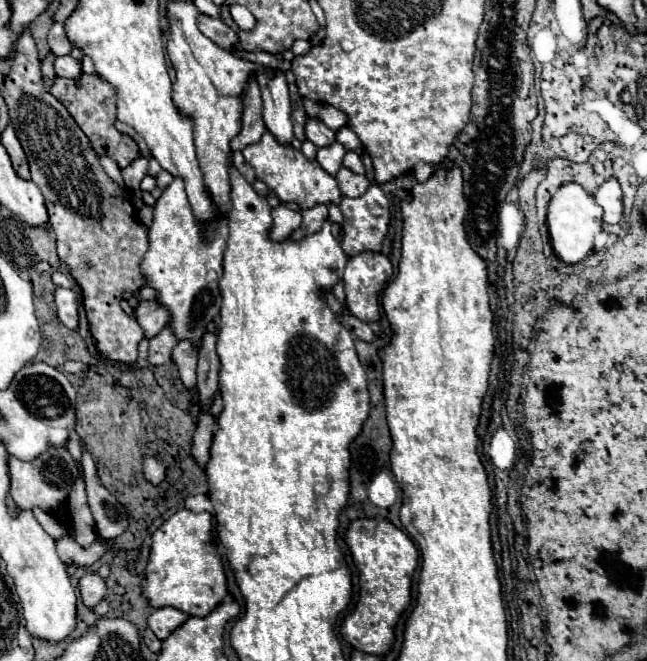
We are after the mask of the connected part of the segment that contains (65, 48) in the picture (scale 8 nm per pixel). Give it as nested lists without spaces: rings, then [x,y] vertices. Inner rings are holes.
[[[55,22],[47,34],[47,42],[49,42],[49,48],[55,56],[63,56],[63,54],[69,54],[71,52],[71,44],[69,40],[63,36],[63,24],[61,22]]]

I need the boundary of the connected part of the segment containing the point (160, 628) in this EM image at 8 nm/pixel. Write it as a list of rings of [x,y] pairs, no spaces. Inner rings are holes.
[[[163,606],[163,608],[155,608],[151,612],[151,616],[147,618],[147,626],[155,632],[155,636],[159,640],[165,640],[179,624],[183,624],[189,616],[177,608],[171,606]]]

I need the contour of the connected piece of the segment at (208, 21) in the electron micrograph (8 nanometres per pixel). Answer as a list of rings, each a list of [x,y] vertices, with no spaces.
[[[199,12],[199,16],[203,16],[203,20],[199,20],[199,30],[207,38],[211,38],[217,46],[221,46],[225,50],[233,50],[233,46],[237,42],[237,34],[229,26],[225,26],[219,18],[211,18],[203,12]]]

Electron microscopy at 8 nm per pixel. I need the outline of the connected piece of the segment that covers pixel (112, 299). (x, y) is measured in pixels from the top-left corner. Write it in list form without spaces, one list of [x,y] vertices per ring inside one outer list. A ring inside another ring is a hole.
[[[23,32],[23,36],[19,36],[15,42],[15,56],[7,70],[1,94],[5,98],[5,104],[9,106],[11,124],[15,126],[19,142],[27,154],[31,180],[39,186],[39,190],[45,196],[49,224],[57,236],[59,260],[65,266],[69,264],[71,276],[81,286],[83,306],[87,312],[89,330],[95,340],[97,352],[113,362],[135,364],[137,346],[143,338],[143,330],[133,316],[123,312],[119,300],[121,300],[121,292],[135,290],[139,286],[139,280],[143,280],[143,272],[139,272],[139,260],[143,260],[149,248],[149,240],[147,240],[147,228],[137,220],[135,210],[129,202],[127,194],[131,194],[131,190],[121,190],[105,174],[105,170],[99,164],[99,156],[93,152],[89,144],[89,138],[83,134],[83,130],[77,126],[77,122],[71,118],[65,106],[55,96],[49,94],[47,86],[41,80],[41,62],[37,58],[35,40],[29,32]]]

